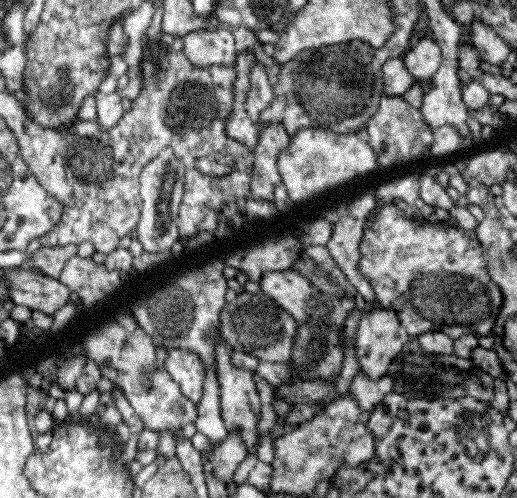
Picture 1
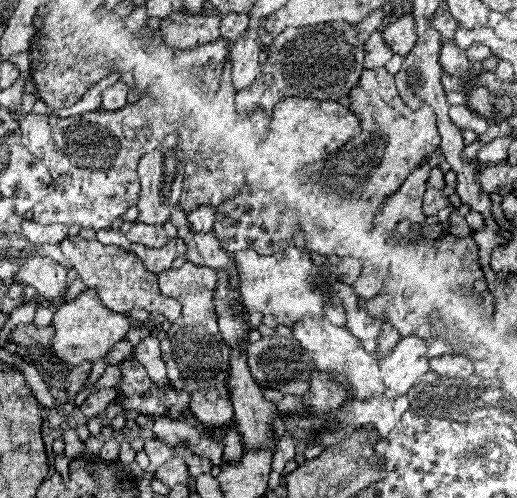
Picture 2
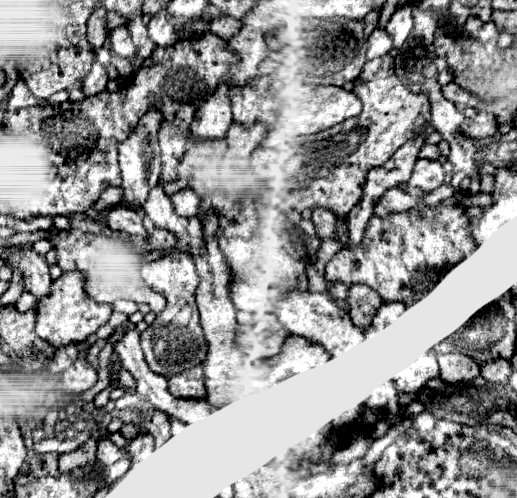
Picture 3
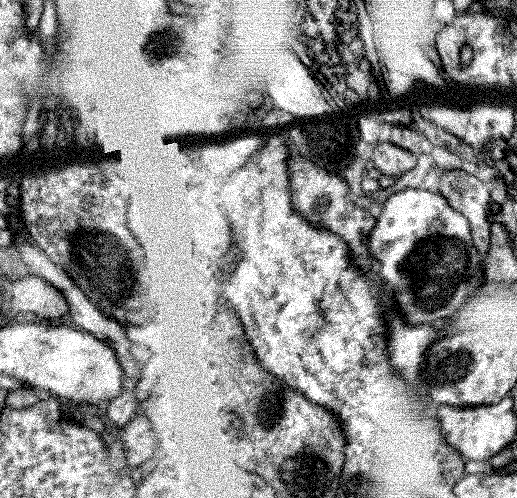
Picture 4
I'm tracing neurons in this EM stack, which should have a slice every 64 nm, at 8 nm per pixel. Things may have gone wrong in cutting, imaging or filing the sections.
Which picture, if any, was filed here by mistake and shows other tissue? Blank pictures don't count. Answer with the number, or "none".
4

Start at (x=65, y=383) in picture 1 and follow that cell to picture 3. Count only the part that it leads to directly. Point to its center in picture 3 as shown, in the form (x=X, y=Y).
(x=80, y=377)

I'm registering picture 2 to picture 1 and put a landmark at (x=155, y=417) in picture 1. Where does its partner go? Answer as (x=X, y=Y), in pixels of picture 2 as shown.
(x=176, y=449)

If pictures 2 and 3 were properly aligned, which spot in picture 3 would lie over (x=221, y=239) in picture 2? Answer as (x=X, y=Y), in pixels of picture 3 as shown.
(x=201, y=230)

